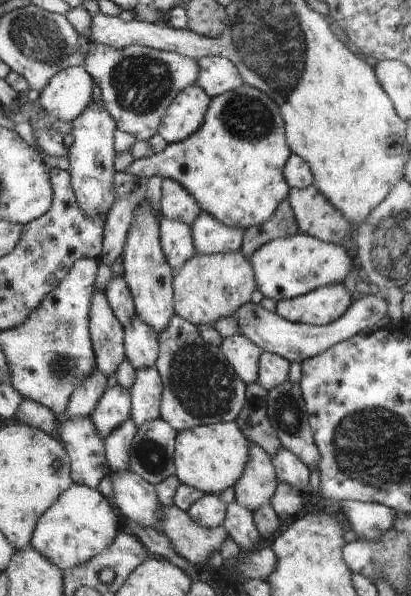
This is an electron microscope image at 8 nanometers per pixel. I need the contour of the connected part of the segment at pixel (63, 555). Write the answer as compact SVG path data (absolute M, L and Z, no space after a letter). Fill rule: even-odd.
M71 483L59 498L37 521L32 534L32 547L54 564L64 576L72 568L85 564L99 553L106 551L118 533L117 510L111 500L97 489Z

